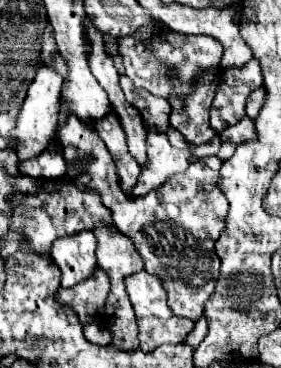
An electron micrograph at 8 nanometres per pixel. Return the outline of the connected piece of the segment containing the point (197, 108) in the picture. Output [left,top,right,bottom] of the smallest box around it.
[169,70,217,146]

